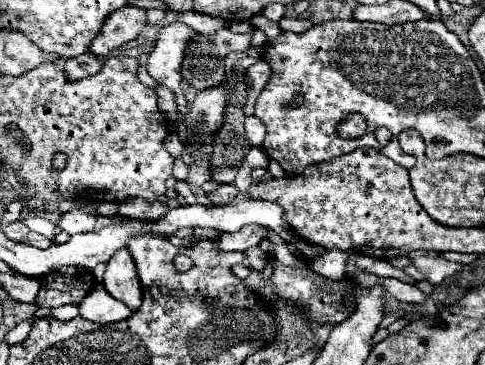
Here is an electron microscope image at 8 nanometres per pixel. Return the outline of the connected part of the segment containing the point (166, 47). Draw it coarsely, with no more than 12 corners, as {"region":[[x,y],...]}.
{"region":[[182,22],[158,30],[148,74],[174,92],[178,120],[188,112],[180,64],[194,30]]}

